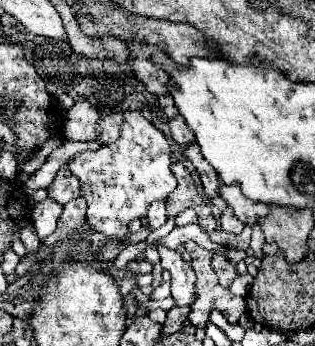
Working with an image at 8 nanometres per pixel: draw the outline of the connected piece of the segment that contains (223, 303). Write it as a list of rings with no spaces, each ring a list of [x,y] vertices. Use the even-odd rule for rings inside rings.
[[[187,242],[185,250],[191,254],[191,264],[197,274],[197,300],[191,306],[189,322],[193,326],[203,326],[209,320],[209,310],[217,308],[229,322],[235,324],[247,312],[247,306],[241,296],[235,296],[229,288],[223,288],[217,282],[211,266],[213,252],[195,242]]]

